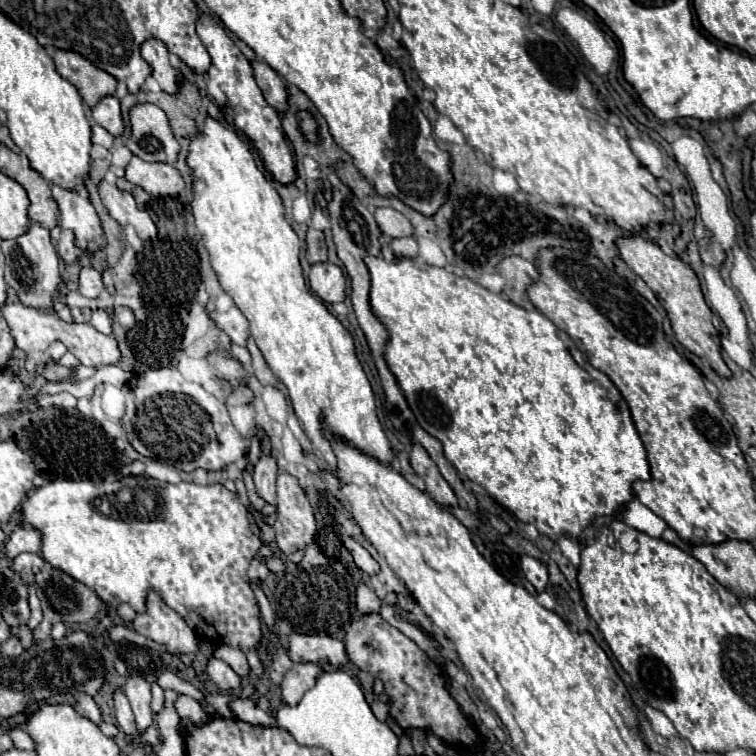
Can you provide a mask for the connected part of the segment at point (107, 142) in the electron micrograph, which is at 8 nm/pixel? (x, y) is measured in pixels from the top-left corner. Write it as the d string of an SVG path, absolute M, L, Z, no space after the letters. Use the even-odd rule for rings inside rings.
M92 126L92 142L94 144L100 144L104 148L112 148L114 136L108 130L104 130L102 126Z

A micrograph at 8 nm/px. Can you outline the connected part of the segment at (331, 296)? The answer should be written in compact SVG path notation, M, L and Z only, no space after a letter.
M318 262L310 270L310 288L326 302L342 302L346 298L346 278L340 266L330 262Z

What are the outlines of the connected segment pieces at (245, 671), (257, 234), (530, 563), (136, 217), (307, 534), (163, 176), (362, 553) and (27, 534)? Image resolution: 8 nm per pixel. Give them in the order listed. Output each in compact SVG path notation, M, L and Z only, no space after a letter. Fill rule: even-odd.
M218 646L218 650L214 652L220 660L224 660L226 664L230 664L230 668L238 674L238 676L250 676L250 668L248 668L248 660L244 656L244 652L240 652L238 648L230 648L230 646Z
M206 118L198 126L198 136L192 138L186 162L190 168L194 168L192 214L196 230L200 232L206 250L210 252L212 268L218 274L218 282L222 290L232 296L240 312L248 318L250 334L254 336L270 370L288 388L292 408L314 448L320 452L320 456L328 462L332 470L336 470L336 454L332 452L330 438L346 442L356 450L390 466L396 454L376 416L372 386L356 356L354 338L340 324L340 320L328 312L324 302L306 286L300 266L300 238L284 218L284 206L278 192L256 168L254 156L250 154L246 140L240 138L238 132L224 128L218 120Z
M524 556L522 558L522 570L526 574L526 578L532 582L532 586L536 588L536 592L544 592L546 584L548 584L548 570L542 562L538 562L536 558L530 558L530 556Z
M106 180L100 182L98 186L98 192L100 192L100 198L108 210L108 214L120 224L120 226L134 226L138 236L142 240L152 240L156 236L156 224L150 220L150 216L146 212L142 212L132 194L130 192L122 192L118 190L116 186L108 184Z
M286 472L278 474L278 516L274 522L276 544L284 554L306 548L316 534L314 510L298 480Z
M138 156L130 160L126 180L140 186L150 196L178 196L186 186L182 174L172 164L144 162Z
M344 538L344 546L346 546L348 552L354 556L354 562L356 562L358 568L362 568L364 572L368 572L370 576L372 576L372 574L378 574L380 566L378 566L378 562L370 556L370 552L368 552L364 546L360 546L354 538Z
M20 526L12 532L12 536L4 544L4 554L8 558L16 558L22 552L38 552L42 546L42 534L40 530L34 530L32 526Z

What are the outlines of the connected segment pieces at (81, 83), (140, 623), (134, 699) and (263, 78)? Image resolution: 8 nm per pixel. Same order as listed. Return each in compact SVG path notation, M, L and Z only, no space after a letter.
M56 50L54 64L60 76L78 88L80 96L90 108L94 108L104 96L116 94L116 78L96 68L76 52Z
M156 592L148 594L146 612L134 618L134 630L142 636L164 644L166 652L170 654L196 654L198 652L198 638L182 620L182 616L170 606L166 606Z
M130 678L124 686L124 694L130 700L136 716L136 732L142 734L154 722L154 712L150 710L150 684L142 678Z
M256 60L252 62L252 68L254 68L254 76L256 76L256 82L266 98L266 102L278 110L278 112L286 112L288 110L288 92L286 92L286 84L284 80L262 60Z

